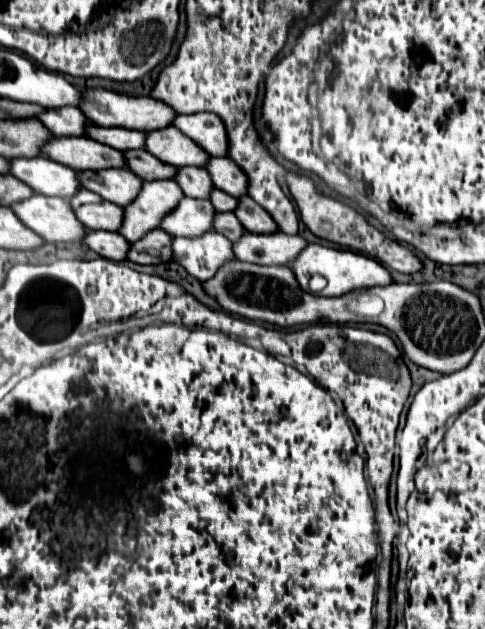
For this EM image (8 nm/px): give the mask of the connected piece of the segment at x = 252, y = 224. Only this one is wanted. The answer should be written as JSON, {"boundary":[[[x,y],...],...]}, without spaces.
{"boundary":[[[241,196],[239,198],[239,208],[235,210],[235,216],[241,220],[241,224],[245,226],[247,232],[253,232],[253,234],[273,234],[273,232],[279,232],[279,226],[269,216],[269,212],[265,208],[261,208],[249,196]]]}

